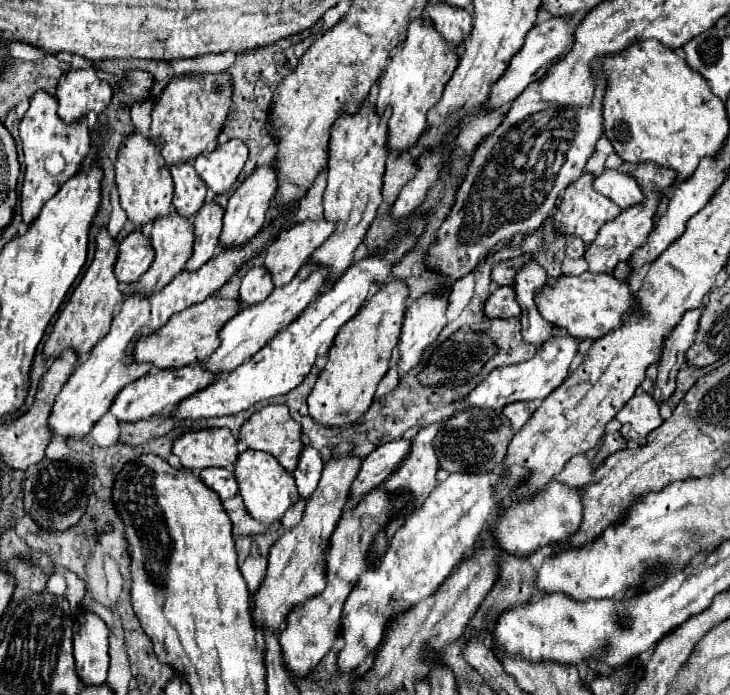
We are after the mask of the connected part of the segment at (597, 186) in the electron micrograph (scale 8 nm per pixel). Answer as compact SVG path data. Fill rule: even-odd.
M604 170L602 174L598 174L594 178L592 186L596 192L604 194L606 198L610 198L620 208L634 206L642 198L636 180L632 176L620 174L618 170Z

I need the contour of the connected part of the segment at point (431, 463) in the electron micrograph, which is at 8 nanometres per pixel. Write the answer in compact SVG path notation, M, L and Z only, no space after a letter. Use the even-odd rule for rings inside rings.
M432 424L416 434L408 458L390 476L390 480L384 482L388 492L406 490L412 494L414 504L420 504L436 488L438 462L432 448L432 438L438 434L440 426L442 424Z

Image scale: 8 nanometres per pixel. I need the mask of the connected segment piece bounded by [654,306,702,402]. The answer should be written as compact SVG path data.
M702 306L684 314L680 324L672 330L672 334L664 342L662 360L658 364L658 376L654 386L660 390L660 402L666 402L676 388L676 374L684 366L684 354L696 340L698 320L702 314Z

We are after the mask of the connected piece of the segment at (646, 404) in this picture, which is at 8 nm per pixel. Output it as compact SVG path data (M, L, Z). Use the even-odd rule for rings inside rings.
M648 394L632 396L624 408L616 414L616 420L622 424L620 434L626 440L634 440L636 444L644 444L644 438L648 432L652 432L656 426L660 426L660 410L658 402Z

